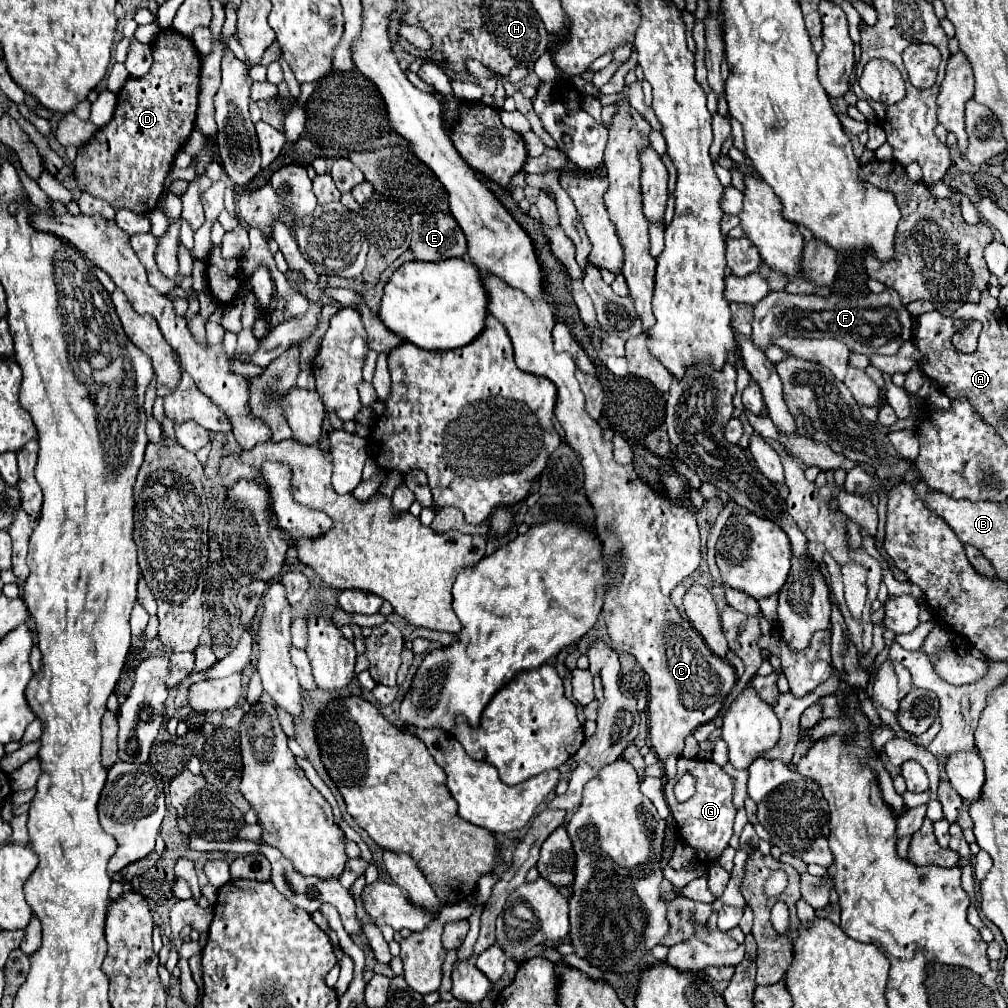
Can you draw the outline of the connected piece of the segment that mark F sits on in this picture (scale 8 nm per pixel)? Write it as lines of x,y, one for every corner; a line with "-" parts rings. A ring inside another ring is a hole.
886,289
880,295
792,295
786,291
768,293
758,305
754,305
754,333
752,341
760,351
774,345
778,337
802,337
802,339
824,339
832,337
844,341
850,351
870,355
896,355
900,347
912,337
912,317
902,305
894,289
-
868,325
872,333
868,333

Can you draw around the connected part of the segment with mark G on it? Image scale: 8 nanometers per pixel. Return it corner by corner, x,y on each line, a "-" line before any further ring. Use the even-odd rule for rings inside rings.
680,757
678,773
672,781
668,781
664,785
664,793
666,793
668,807
672,811
672,817
676,821
678,833
696,851
696,859
702,861
702,863
716,861
722,855
722,851
728,847
730,839
732,839
732,825
734,825
734,817
736,817
736,807
732,803
734,777
724,773
722,767
716,765
714,761
-
686,773
690,773
696,779
696,795
692,799
688,799
686,803
678,803
672,789
678,783
678,779

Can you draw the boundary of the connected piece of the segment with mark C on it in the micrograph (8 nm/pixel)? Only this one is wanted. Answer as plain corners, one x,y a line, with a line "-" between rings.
480,271
482,285
488,293
488,313
494,315
508,331
512,345
514,345
514,357
516,365
530,375
544,375
548,377
556,389
558,389
558,401
556,401
556,417
560,425
566,431
566,443
580,453
582,467
584,467
584,489
590,499
590,503
596,509
596,531
602,537
604,543
604,559
616,561
620,559
620,571
616,563
610,567
610,577
606,577
606,595
604,595
604,621
608,627
608,635
612,641
612,647
620,653
626,651
636,657
638,665
648,675
650,685
650,699
648,699
648,717
650,717
650,743
654,745
656,757
660,763
666,763
668,755
682,755
684,739
700,725
712,721
726,695
732,691
736,683
736,673
728,665
728,661
720,659
710,651
710,647
704,643
700,633
690,625
690,621
678,613
678,609
670,601
670,591
684,581
684,577
690,577
698,571
702,553
700,553
700,535
696,525
696,513
686,507
678,505
664,495
654,493
632,467
620,467
612,459
612,443
606,443
602,439
600,427
596,421
586,413
584,409
584,395
580,391
580,385
574,377
576,365
572,363
572,357
566,353
554,353
552,349
552,337
550,331
554,327
554,315
546,301
530,301
522,291
516,291
508,287
502,279
496,279
494,275
486,275
486,271

